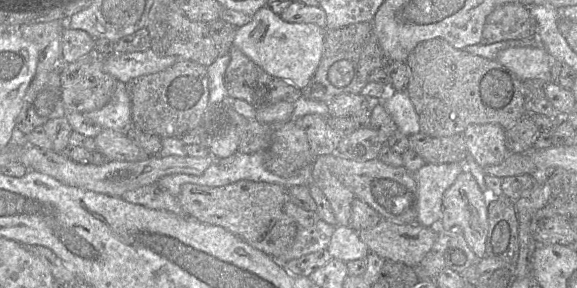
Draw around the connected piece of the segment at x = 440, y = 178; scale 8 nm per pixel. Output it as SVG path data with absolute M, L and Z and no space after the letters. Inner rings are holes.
M427 163L415 173L418 185L418 224L437 227L442 219L443 195L464 170L462 163Z

